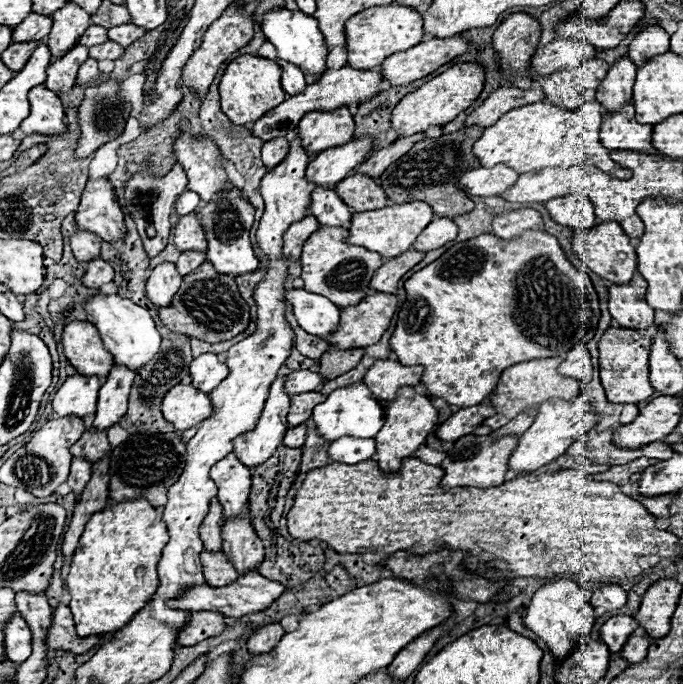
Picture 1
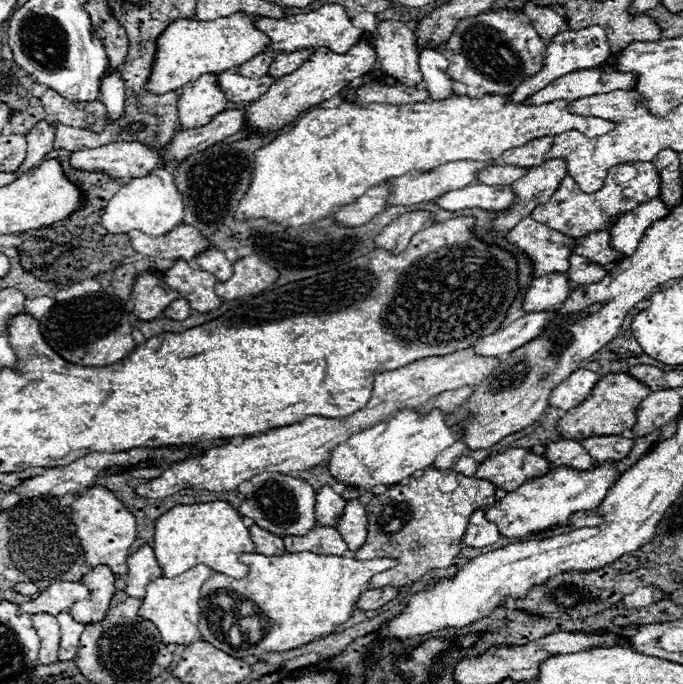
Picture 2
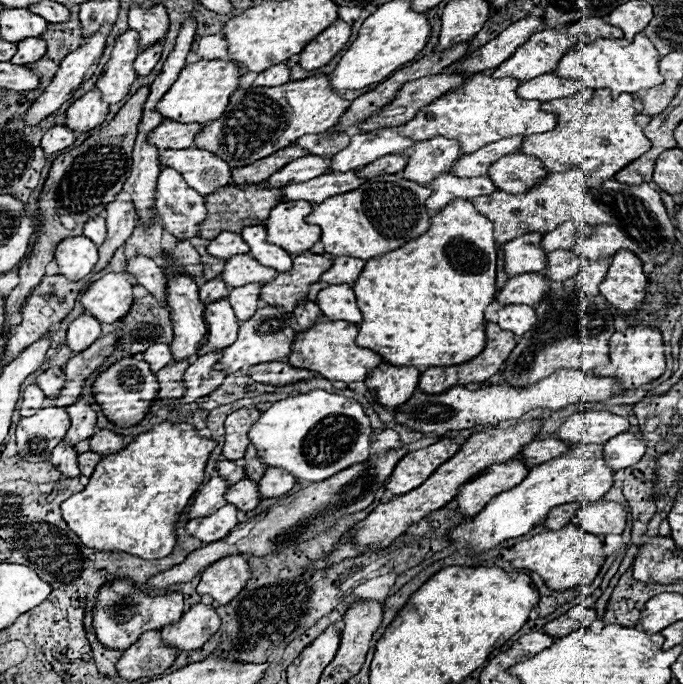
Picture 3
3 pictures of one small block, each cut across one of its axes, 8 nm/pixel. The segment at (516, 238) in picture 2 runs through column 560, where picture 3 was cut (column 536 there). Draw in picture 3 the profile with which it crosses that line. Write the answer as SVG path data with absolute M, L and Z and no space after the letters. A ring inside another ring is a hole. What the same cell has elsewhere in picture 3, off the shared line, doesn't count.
M526 234L504 246L504 270L508 276L540 272L546 266L546 252L540 248L542 234Z

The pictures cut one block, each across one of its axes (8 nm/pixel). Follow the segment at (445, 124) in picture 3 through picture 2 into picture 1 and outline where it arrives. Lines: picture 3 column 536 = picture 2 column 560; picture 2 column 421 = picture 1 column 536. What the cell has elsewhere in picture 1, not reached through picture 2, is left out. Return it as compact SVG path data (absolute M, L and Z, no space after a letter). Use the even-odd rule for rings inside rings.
M542 100L506 112L496 124L484 130L482 138L474 144L472 152L484 168L492 168L494 164L506 164L518 174L562 166L564 170L560 172L560 180L564 180L568 168L580 162L590 162L594 166L584 166L584 174L594 174L594 168L600 168L606 174L616 176L620 180L630 178L630 170L620 168L614 160L610 160L610 152L602 148L598 136L600 126L602 106L598 102L584 102L576 110L566 110L550 104L548 100Z

